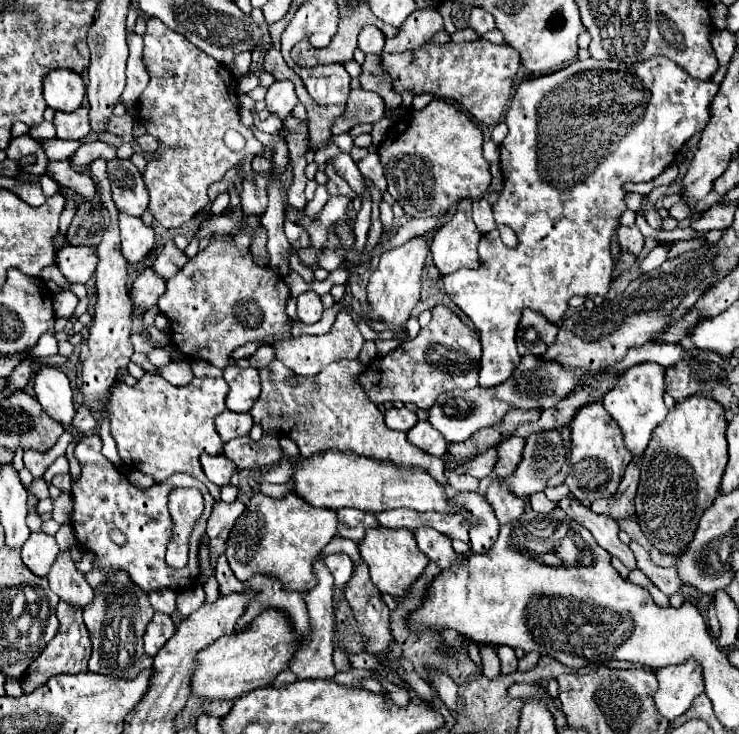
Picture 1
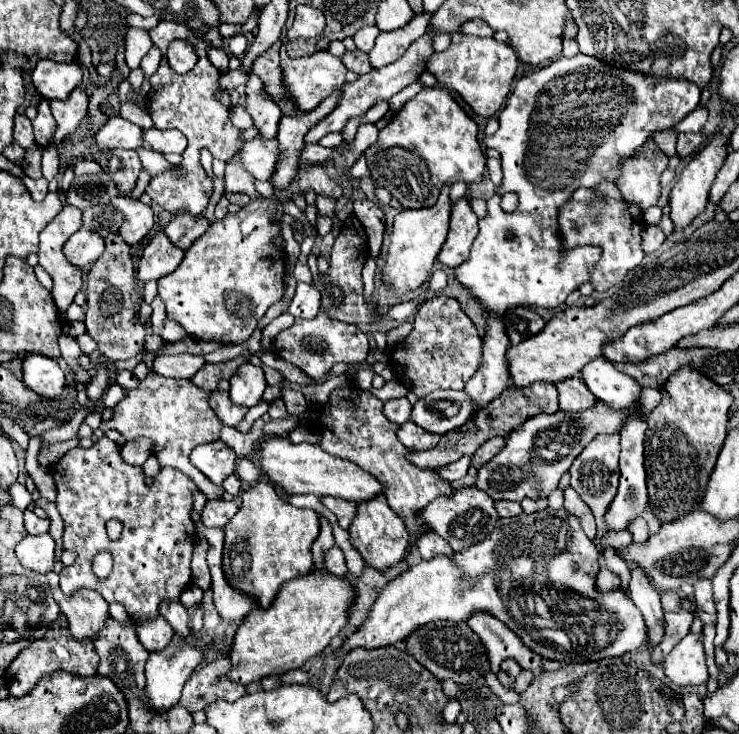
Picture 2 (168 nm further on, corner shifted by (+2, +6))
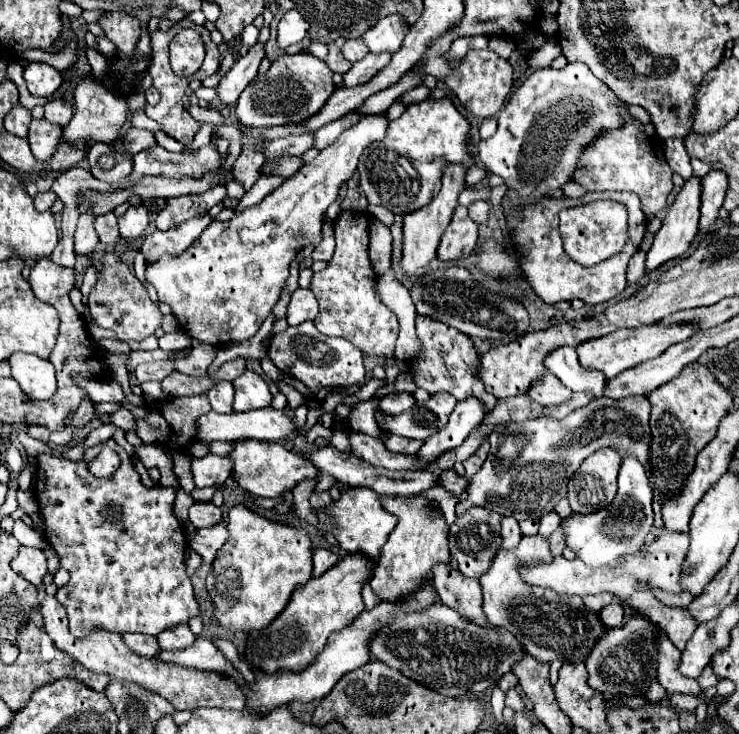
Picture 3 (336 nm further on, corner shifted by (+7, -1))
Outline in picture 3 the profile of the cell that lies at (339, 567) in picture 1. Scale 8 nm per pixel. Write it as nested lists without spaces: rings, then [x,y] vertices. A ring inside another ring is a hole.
[[[314,549],[312,577],[320,577],[324,571],[328,571],[332,565],[336,565],[336,561],[338,561],[336,553],[332,553],[328,549]]]

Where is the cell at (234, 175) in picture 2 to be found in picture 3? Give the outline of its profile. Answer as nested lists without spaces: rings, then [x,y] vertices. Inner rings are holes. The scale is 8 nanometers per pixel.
[[[218,185],[199,195],[167,198],[164,208],[156,217],[156,227],[164,231],[174,225],[180,225],[182,221],[186,221],[190,217],[206,213],[214,205],[220,203],[224,197],[226,197],[226,189],[223,185]]]

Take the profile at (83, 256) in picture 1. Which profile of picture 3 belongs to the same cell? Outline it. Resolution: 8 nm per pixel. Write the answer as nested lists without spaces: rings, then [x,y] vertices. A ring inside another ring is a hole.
[[[88,209],[88,213],[82,213],[78,219],[74,235],[74,245],[78,255],[90,255],[98,243],[98,235],[94,231],[94,219],[96,215],[92,213],[92,209]]]

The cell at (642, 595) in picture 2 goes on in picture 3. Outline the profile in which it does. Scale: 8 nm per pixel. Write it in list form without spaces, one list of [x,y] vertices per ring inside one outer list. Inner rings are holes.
[[[664,637],[664,645],[660,645],[658,653],[658,683],[668,693],[686,693],[686,695],[700,695],[700,685],[696,679],[688,679],[678,671],[680,665],[680,651],[672,645],[668,637]]]

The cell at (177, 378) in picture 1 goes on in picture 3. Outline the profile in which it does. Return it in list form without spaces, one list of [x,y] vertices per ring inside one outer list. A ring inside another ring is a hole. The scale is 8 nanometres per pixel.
[[[192,339],[190,355],[184,359],[176,361],[176,369],[186,375],[196,375],[196,377],[206,377],[206,369],[216,357],[216,345],[212,343],[202,343]]]

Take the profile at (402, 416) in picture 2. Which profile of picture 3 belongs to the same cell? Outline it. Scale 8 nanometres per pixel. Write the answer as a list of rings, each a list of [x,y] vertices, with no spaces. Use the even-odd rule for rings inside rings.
[[[390,393],[380,401],[380,409],[384,409],[384,413],[402,413],[406,409],[410,409],[414,405],[414,397],[412,393]]]

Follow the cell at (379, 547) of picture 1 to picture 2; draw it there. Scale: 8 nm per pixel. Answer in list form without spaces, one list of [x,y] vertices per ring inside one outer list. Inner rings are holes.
[[[381,494],[369,502],[357,504],[357,514],[349,526],[349,534],[353,546],[357,546],[365,564],[379,572],[385,572],[403,562],[411,548],[411,532],[407,530],[405,522],[389,508],[387,500]]]

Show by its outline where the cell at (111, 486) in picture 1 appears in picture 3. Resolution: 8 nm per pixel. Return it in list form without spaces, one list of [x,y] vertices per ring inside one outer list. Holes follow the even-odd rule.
[[[108,439],[108,441],[102,441],[90,449],[86,449],[84,453],[84,461],[78,461],[78,463],[72,463],[70,459],[64,459],[64,457],[54,457],[54,455],[38,455],[36,457],[38,461],[38,471],[36,471],[36,487],[34,487],[34,493],[36,493],[36,499],[38,499],[38,507],[40,507],[40,515],[42,515],[42,521],[44,521],[44,537],[46,541],[52,545],[52,549],[58,553],[60,557],[60,563],[62,567],[70,573],[70,581],[68,585],[60,587],[58,589],[58,595],[56,599],[64,605],[66,609],[66,615],[68,615],[68,621],[70,621],[70,633],[76,637],[76,639],[82,639],[82,637],[88,637],[92,631],[96,629],[104,629],[104,631],[110,631],[110,633],[146,633],[146,635],[158,635],[162,633],[164,629],[170,629],[174,625],[180,625],[180,623],[188,623],[192,617],[200,615],[200,607],[198,607],[198,601],[196,601],[196,595],[194,595],[194,589],[192,589],[192,581],[190,577],[186,575],[186,565],[184,565],[184,549],[186,549],[186,537],[182,533],[182,525],[178,523],[178,519],[174,517],[172,513],[172,505],[174,505],[174,499],[176,499],[176,491],[172,487],[162,487],[162,485],[156,485],[152,489],[144,487],[142,481],[140,481],[140,475],[136,473],[134,469],[134,463],[132,459],[128,457],[128,453],[114,441],[114,439]],[[102,447],[112,447],[120,459],[122,459],[122,465],[116,469],[116,473],[108,479],[96,479],[90,471],[88,471],[88,459],[94,459]]]

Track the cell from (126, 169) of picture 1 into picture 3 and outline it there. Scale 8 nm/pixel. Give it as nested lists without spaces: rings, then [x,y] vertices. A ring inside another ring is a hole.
[[[94,143],[88,151],[90,173],[100,181],[122,181],[132,173],[132,161],[126,153],[118,153],[110,143]]]

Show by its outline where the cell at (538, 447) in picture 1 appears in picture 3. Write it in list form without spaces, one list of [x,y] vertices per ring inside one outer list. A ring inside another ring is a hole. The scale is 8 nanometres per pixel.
[[[598,397],[592,401],[592,405],[586,405],[584,409],[576,409],[564,419],[552,419],[552,417],[540,417],[540,419],[530,419],[530,421],[512,421],[508,425],[500,425],[490,431],[486,437],[490,441],[490,453],[482,469],[470,477],[468,493],[464,499],[470,501],[470,505],[478,505],[484,509],[492,509],[496,513],[502,513],[504,517],[514,517],[516,521],[520,519],[540,519],[544,513],[552,511],[554,505],[566,497],[566,485],[570,477],[576,473],[580,463],[590,457],[592,453],[600,449],[614,449],[618,451],[620,457],[636,457],[648,475],[652,475],[652,459],[650,459],[650,403],[646,397],[630,397],[630,399],[608,399],[608,397]]]

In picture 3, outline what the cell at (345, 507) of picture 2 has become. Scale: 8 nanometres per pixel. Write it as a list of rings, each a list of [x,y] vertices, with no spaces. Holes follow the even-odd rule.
[[[314,491],[312,497],[310,497],[310,503],[312,503],[312,507],[316,507],[316,509],[328,507],[328,505],[332,503],[332,497],[330,497],[328,491]]]

